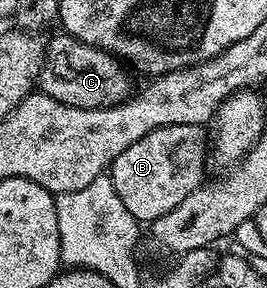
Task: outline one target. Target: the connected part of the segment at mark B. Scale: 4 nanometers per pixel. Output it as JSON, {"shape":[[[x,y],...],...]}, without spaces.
{"shape":[[[172,124],[148,132],[136,144],[124,148],[120,156],[110,163],[108,176],[124,200],[124,208],[132,212],[139,224],[155,222],[160,216],[172,212],[184,196],[203,185],[208,158],[208,134],[201,126]]]}

